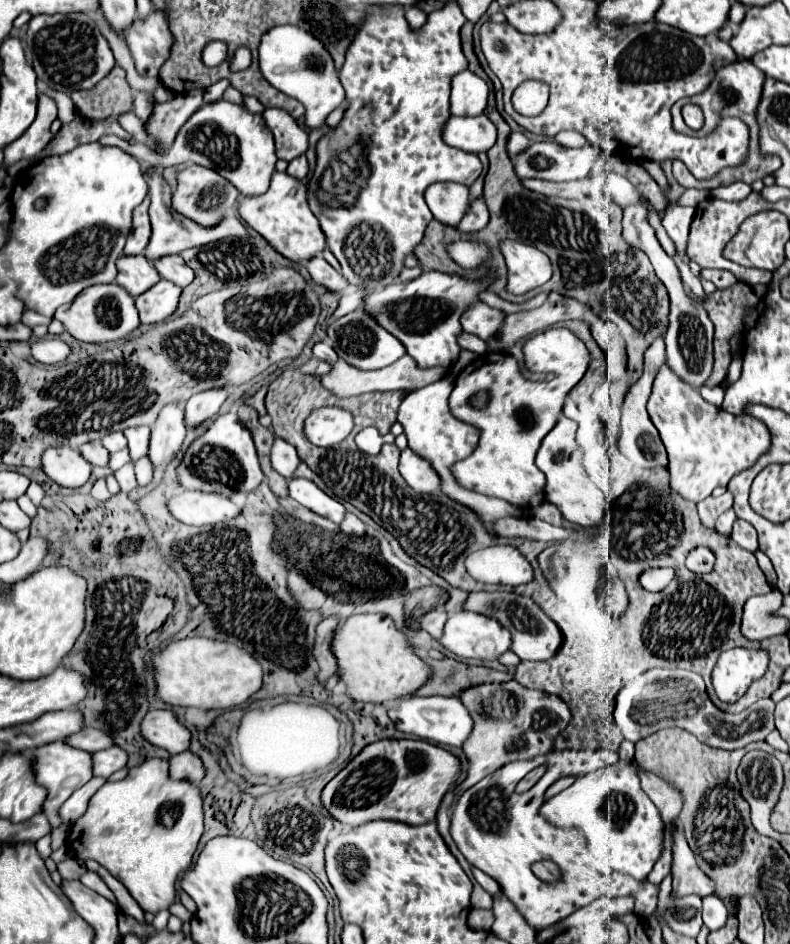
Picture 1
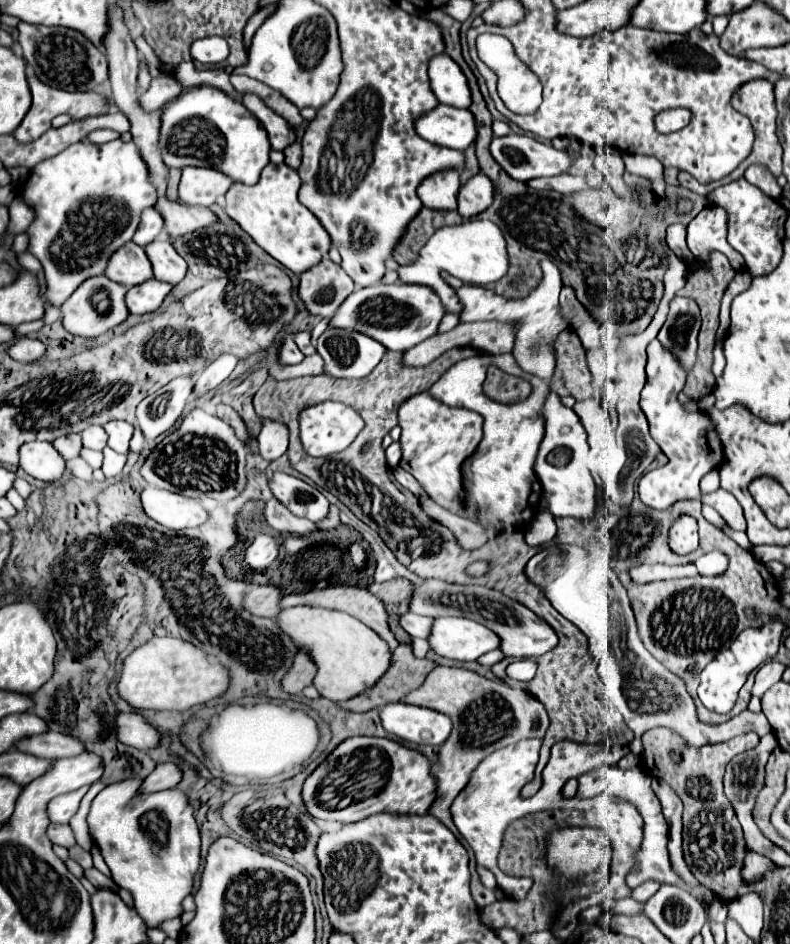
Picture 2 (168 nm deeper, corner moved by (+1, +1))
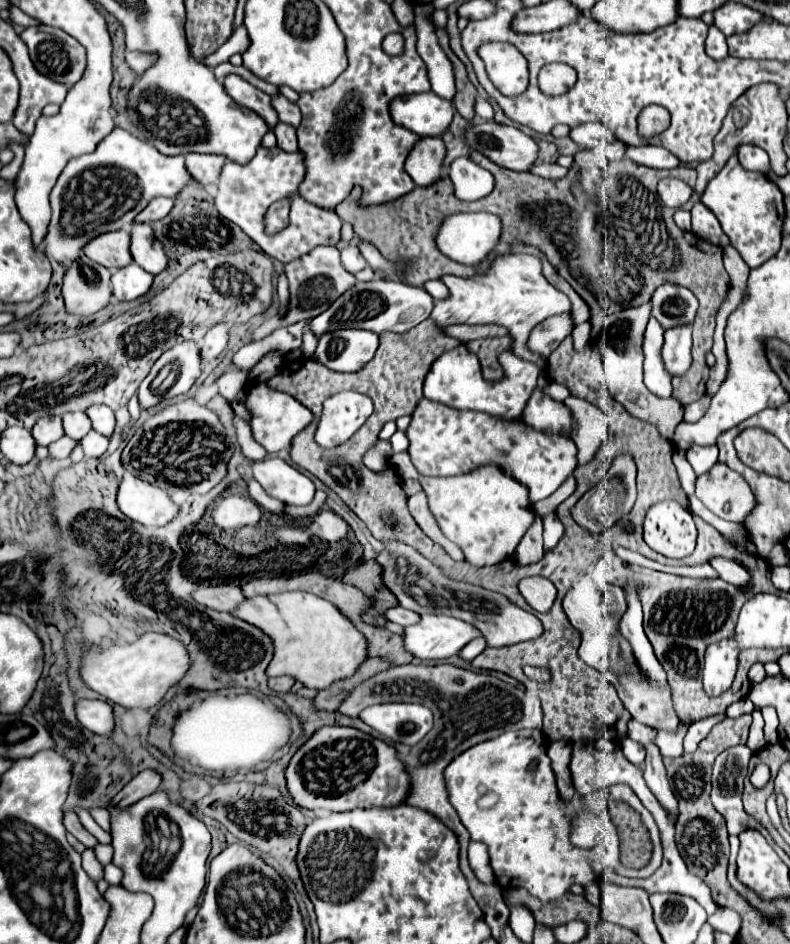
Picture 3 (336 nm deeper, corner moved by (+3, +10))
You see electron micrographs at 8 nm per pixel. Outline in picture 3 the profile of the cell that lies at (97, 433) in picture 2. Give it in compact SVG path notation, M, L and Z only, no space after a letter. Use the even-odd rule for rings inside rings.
M85 412L63 414L63 426L65 426L65 434L69 438L77 438L77 440L81 440L87 432L93 430L91 420L89 420L89 416Z

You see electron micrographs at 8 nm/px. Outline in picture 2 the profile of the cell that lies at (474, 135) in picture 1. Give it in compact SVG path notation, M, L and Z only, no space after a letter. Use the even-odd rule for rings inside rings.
M443 103L423 113L419 121L415 121L415 131L425 141L459 151L469 147L477 137L475 117L467 109L457 109Z

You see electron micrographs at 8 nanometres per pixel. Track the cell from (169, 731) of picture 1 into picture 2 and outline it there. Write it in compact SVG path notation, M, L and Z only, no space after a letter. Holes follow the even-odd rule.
M119 713L115 717L115 735L117 741L135 747L135 749L153 749L159 745L159 731L153 729L141 715L137 713Z

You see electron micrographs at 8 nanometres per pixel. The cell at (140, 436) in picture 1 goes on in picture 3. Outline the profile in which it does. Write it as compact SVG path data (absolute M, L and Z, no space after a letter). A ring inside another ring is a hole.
M97 404L97 406L91 406L87 408L85 412L91 420L93 420L93 430L111 438L113 430L115 430L115 414L111 408L103 406L103 404Z

